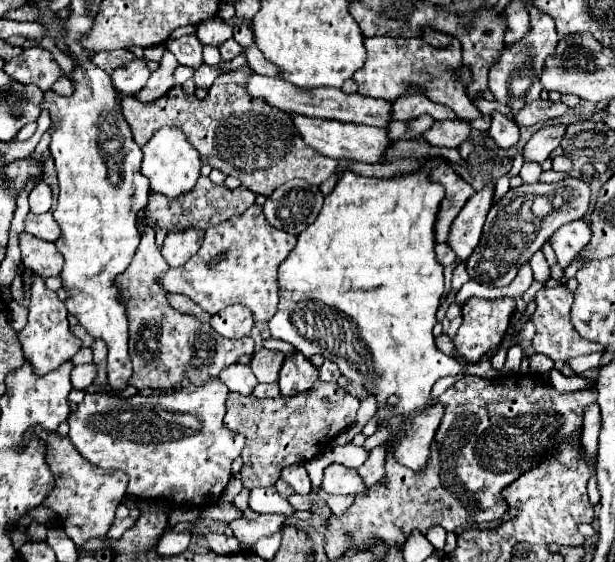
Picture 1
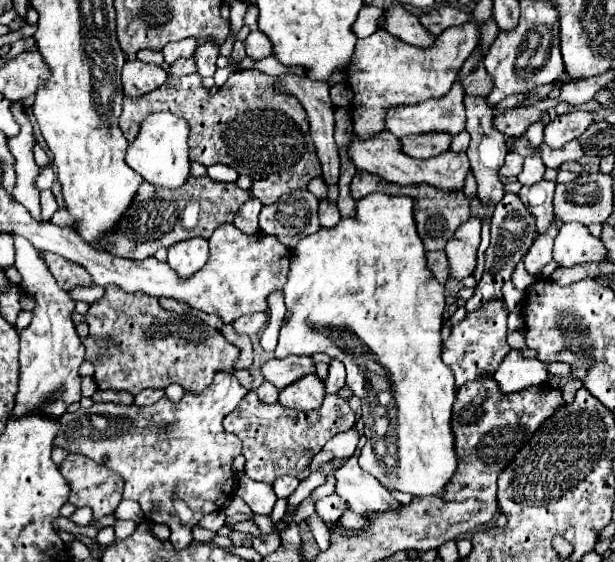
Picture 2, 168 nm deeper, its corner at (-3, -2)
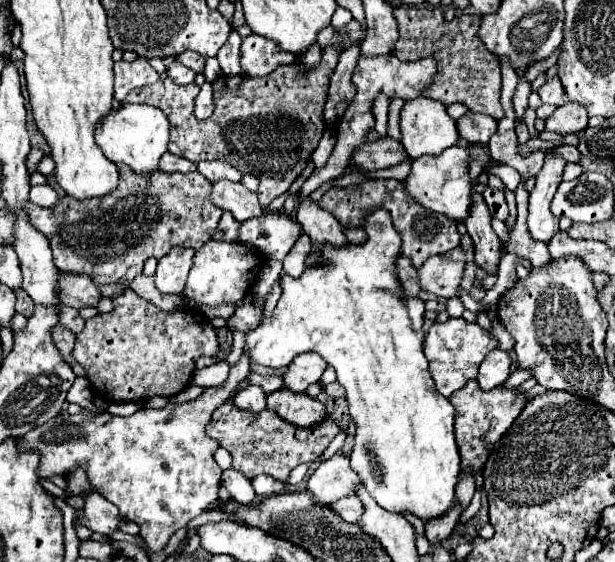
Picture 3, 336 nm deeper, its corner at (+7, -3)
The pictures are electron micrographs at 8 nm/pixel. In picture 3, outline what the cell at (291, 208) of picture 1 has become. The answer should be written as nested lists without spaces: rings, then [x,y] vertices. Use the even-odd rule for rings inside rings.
[[[262,212],[258,218],[250,218],[250,222],[244,222],[240,226],[238,240],[264,258],[280,260],[286,258],[286,254],[292,250],[292,246],[302,236],[302,226],[298,226],[298,220],[290,218],[290,214],[276,212]]]

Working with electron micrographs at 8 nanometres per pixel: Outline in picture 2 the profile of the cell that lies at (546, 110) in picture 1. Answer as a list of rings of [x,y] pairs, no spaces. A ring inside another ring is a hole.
[[[516,107],[516,109],[496,115],[492,125],[506,137],[520,137],[526,133],[528,125],[538,119],[542,119],[542,111],[538,111],[534,107]]]

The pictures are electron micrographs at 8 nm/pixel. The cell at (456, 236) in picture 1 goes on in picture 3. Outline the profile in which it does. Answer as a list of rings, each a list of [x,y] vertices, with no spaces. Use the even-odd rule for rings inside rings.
[[[458,244],[458,248],[446,252],[446,254],[436,254],[426,260],[420,270],[420,286],[426,292],[432,292],[440,298],[452,298],[458,292],[462,274],[466,268],[466,254],[464,248]]]

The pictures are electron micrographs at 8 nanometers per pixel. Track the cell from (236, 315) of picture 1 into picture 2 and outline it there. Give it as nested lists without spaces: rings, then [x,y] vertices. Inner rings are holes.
[[[252,313],[252,315],[244,315],[244,317],[236,319],[232,325],[234,325],[234,329],[236,329],[238,333],[254,335],[254,333],[258,333],[258,331],[264,327],[266,319],[268,319],[266,313]]]

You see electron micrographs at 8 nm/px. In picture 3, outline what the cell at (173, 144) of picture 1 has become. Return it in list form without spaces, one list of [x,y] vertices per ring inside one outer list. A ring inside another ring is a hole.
[[[126,104],[118,112],[110,112],[102,126],[96,130],[96,142],[102,148],[104,156],[114,164],[126,164],[136,174],[150,176],[158,172],[158,162],[162,154],[168,152],[170,140],[170,122],[162,110],[148,104]]]

